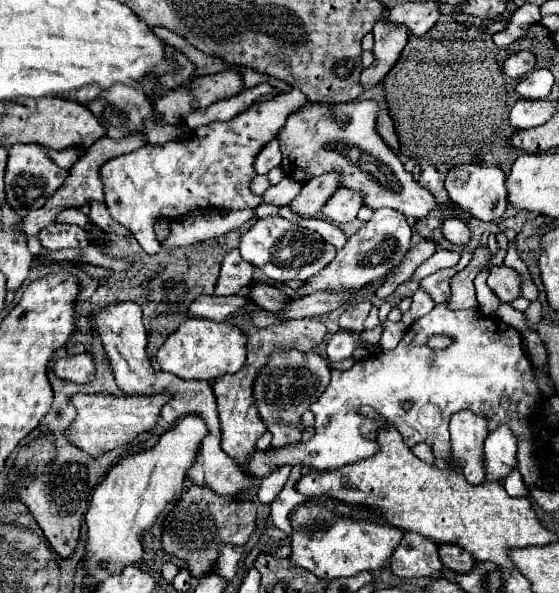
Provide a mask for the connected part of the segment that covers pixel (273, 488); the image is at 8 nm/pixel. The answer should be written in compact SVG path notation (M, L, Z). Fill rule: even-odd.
M281 466L281 468L277 468L277 470L273 470L271 474L267 474L263 480L261 480L261 488L259 488L259 492L257 492L257 496L259 496L259 500L263 502L263 504L270 505L275 498L277 498L277 494L281 492L281 488L285 486L285 482L287 482L287 478L289 478L289 466Z

